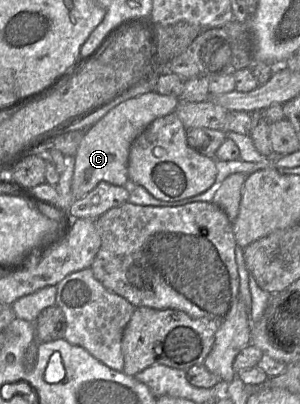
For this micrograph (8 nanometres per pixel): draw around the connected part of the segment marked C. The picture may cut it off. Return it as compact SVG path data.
M148 92L120 103L86 131L75 155L71 185L74 198L83 198L102 181L125 186L129 179L128 159L132 143L155 119L175 112L178 102L178 97Z

